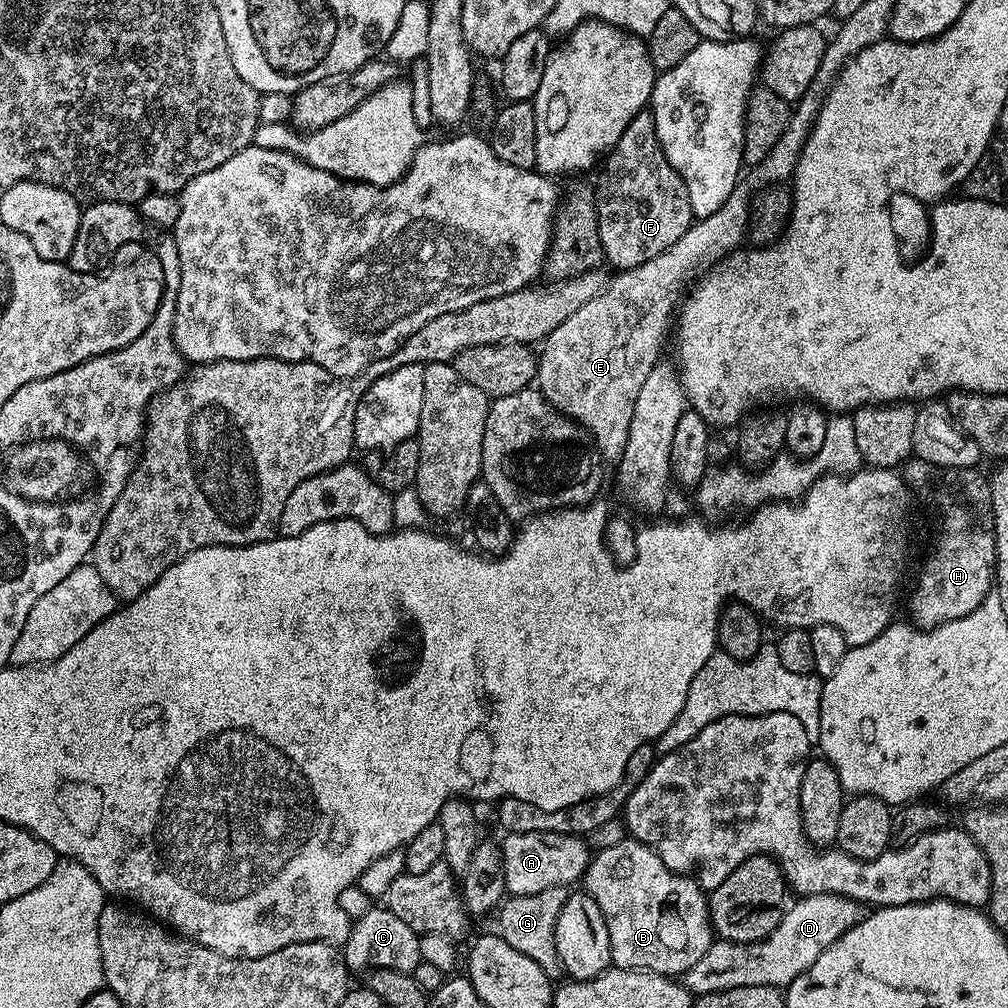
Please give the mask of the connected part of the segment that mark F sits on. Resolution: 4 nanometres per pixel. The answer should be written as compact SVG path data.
M644 109L634 116L629 126L623 131L621 138L604 160L605 166L600 174L594 203L596 206L596 221L598 222L599 241L602 242L605 261L612 264L617 271L633 269L650 258L664 253L670 246L678 242L695 216L690 207L690 196L681 175L674 170L666 160L665 151L658 142L657 131L654 130L654 120L651 111Z

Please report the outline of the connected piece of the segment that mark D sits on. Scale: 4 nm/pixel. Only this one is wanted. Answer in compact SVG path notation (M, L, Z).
M816 894L799 897L789 908L786 918L778 922L778 926L765 940L753 944L735 944L729 940L717 939L682 974L682 983L693 997L714 994L722 990L734 990L738 986L770 986L783 989L798 974L805 972L818 959L818 954L826 950L846 930L850 930L862 919L862 906L838 894Z

